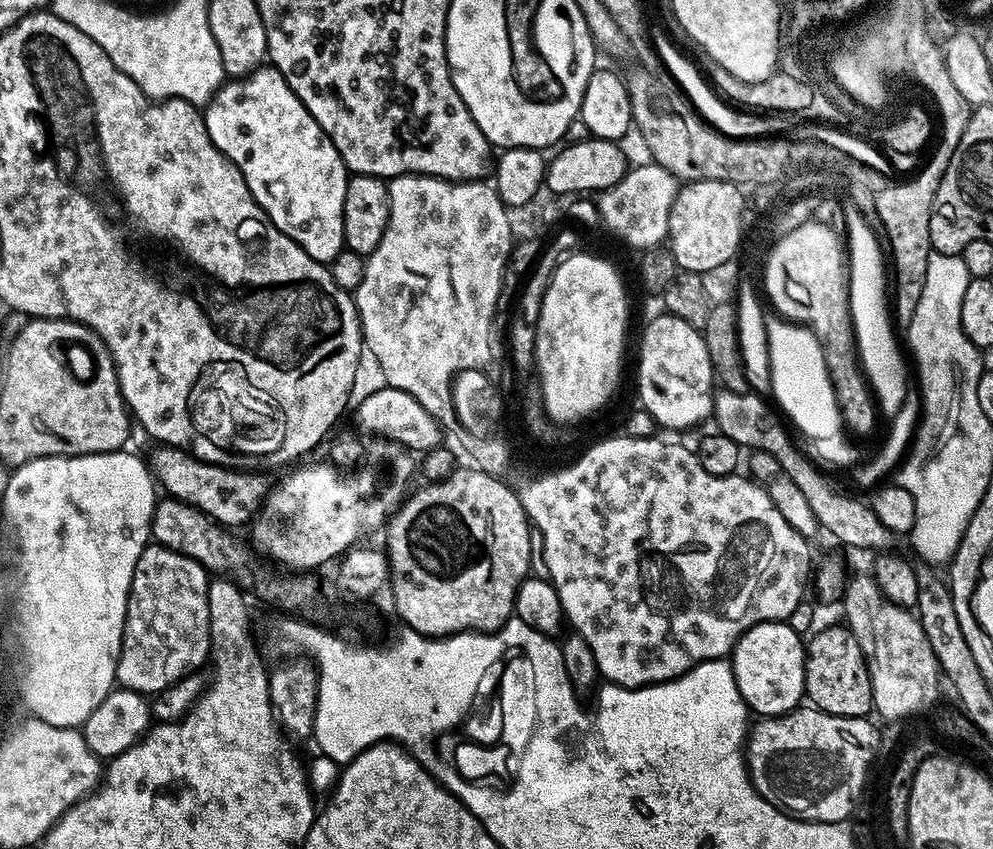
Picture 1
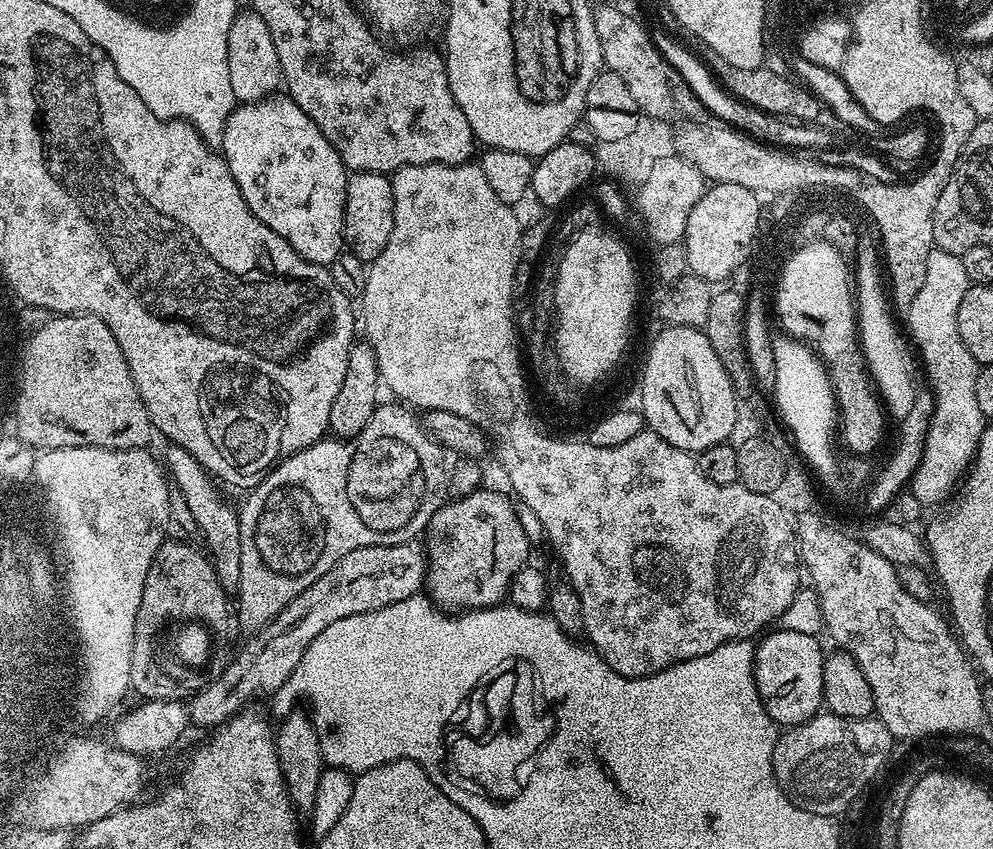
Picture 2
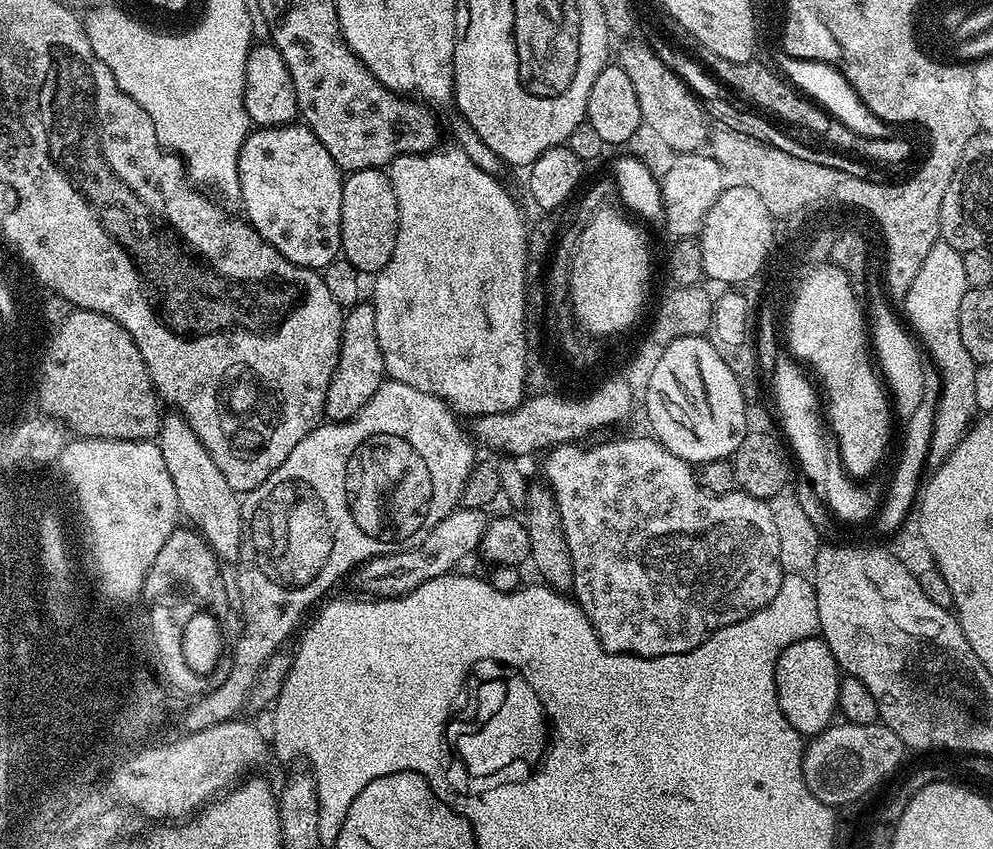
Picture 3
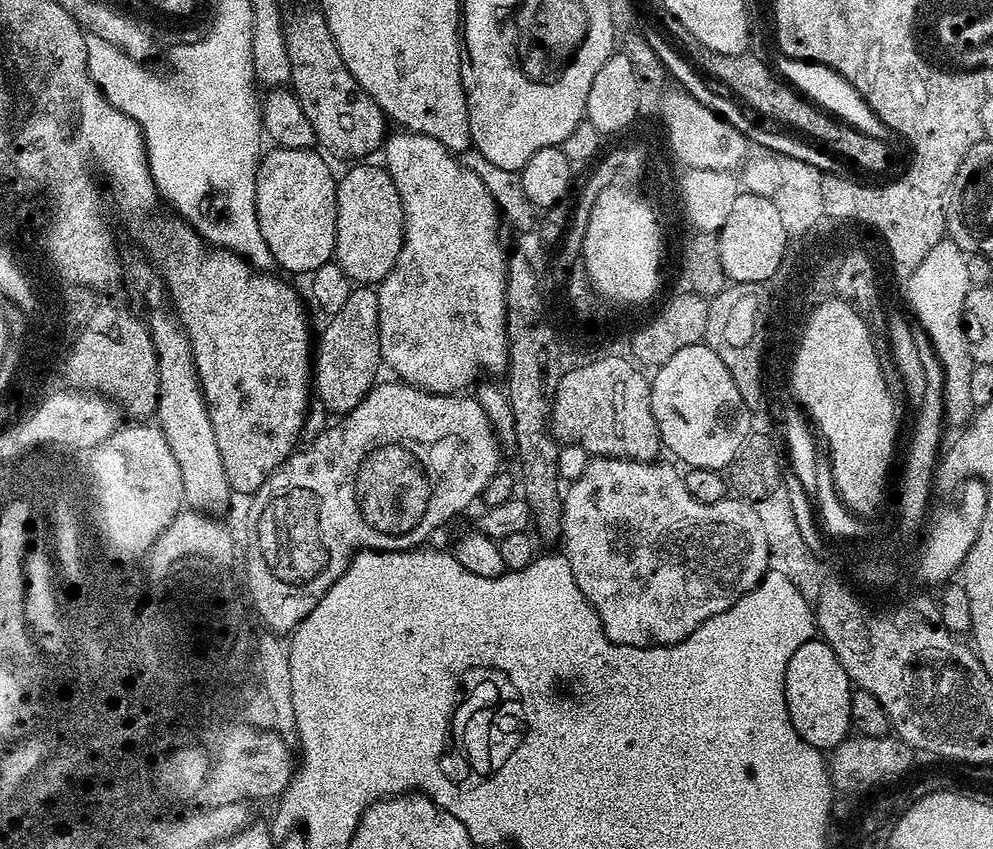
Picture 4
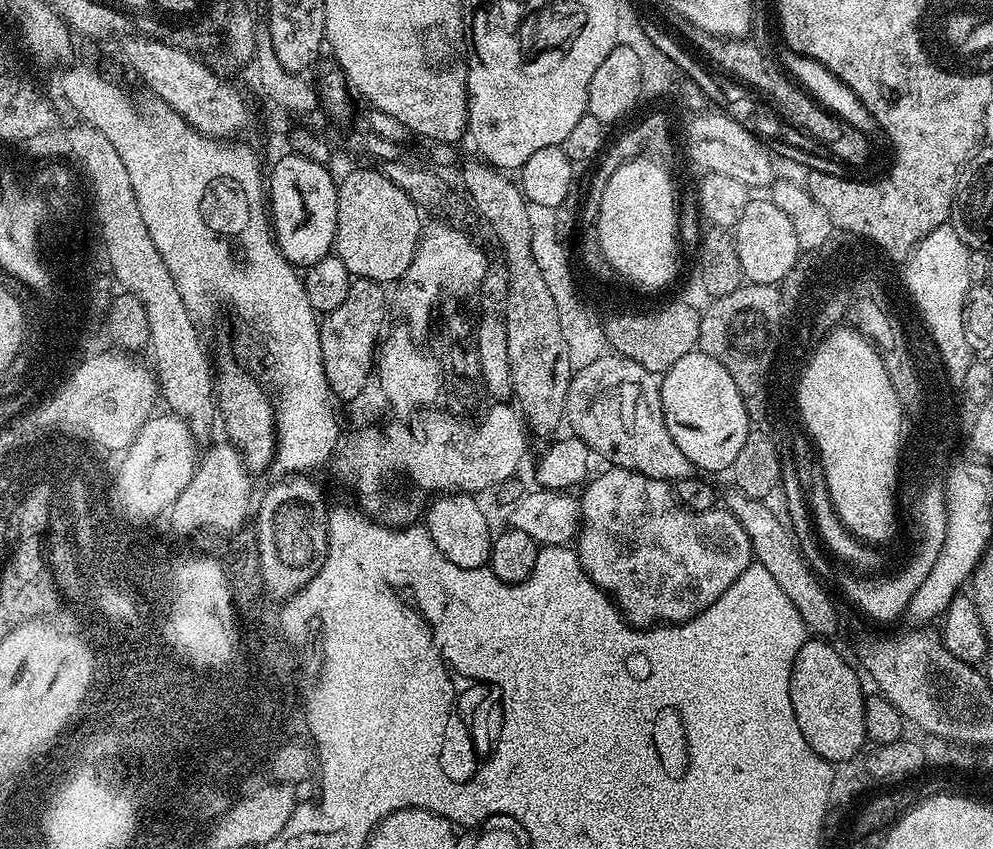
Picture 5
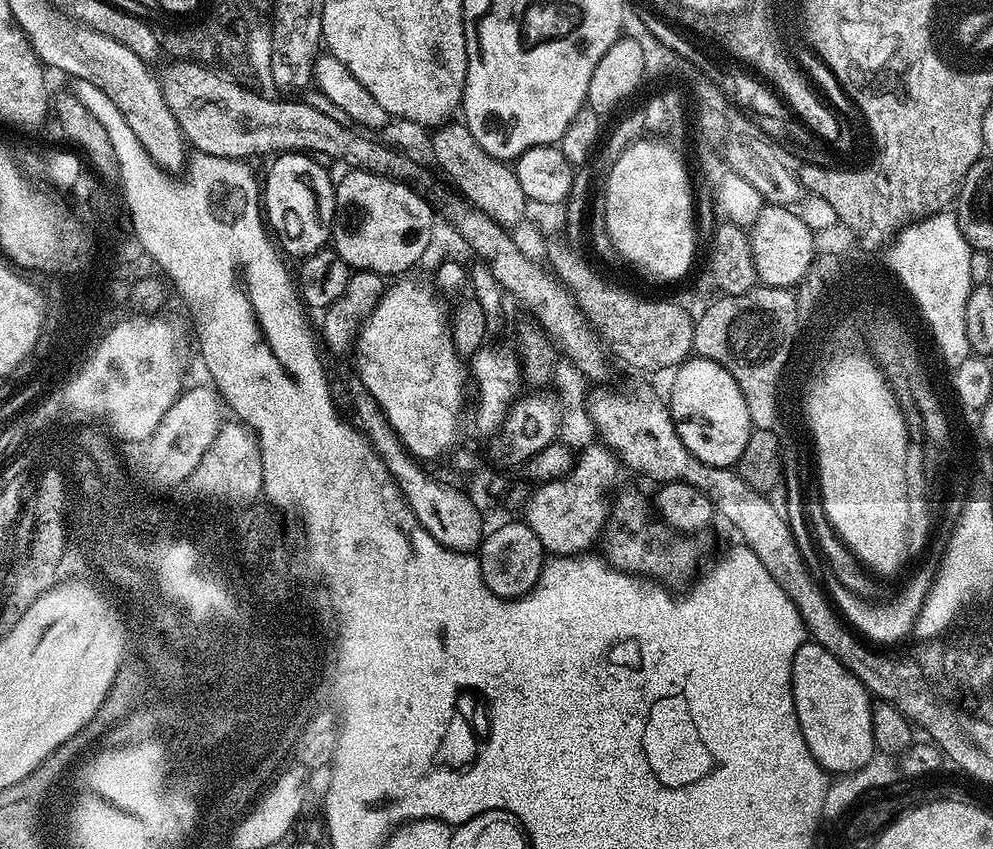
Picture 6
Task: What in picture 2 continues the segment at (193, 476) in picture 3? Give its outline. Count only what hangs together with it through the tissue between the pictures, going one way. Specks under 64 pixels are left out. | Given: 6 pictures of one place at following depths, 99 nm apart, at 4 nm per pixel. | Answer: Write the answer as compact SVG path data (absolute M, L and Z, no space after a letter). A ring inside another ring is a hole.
M168 444L165 449L162 460L166 465L167 475L170 477L178 496L178 491L180 491L180 496L184 499L184 504L188 507L193 522L200 527L200 532L204 535L205 545L203 544L203 547L206 549L212 565L216 568L218 582L225 592L235 593L239 586L239 558L241 557L237 509L235 507L232 509L224 501L223 494L216 489L218 484L212 473L207 472L200 465L198 458L194 458L194 454L190 454L189 451L184 450L182 446L177 444Z

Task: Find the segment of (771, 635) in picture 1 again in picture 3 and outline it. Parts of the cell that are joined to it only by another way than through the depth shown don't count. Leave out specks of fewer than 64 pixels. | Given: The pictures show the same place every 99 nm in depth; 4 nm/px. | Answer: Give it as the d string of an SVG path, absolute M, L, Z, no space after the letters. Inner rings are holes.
M809 638L786 646L786 650L782 650L776 659L778 706L782 706L786 722L790 722L790 726L794 726L794 730L798 730L805 738L823 732L837 715L841 679L841 669L823 639Z

